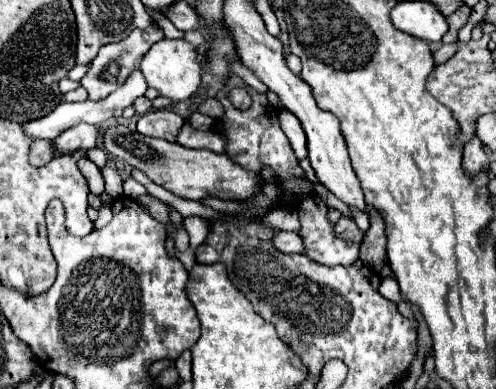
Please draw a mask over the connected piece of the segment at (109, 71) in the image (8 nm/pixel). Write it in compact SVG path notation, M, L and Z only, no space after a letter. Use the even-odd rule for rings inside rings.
M151 24L149 28L145 30L133 30L125 40L121 42L115 42L115 44L105 44L97 58L89 64L89 70L87 74L81 78L81 86L87 88L89 92L89 100L101 100L101 98L107 98L107 94L115 92L129 76L131 72L135 72L139 68L139 60L147 54L147 50L159 40L163 38L163 30L157 26L157 24Z

